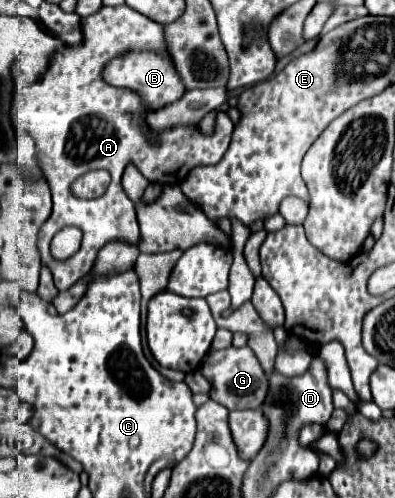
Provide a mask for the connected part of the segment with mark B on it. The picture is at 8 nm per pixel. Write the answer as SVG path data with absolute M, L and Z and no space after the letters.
M130 50L130 52L124 52L124 56L116 56L112 58L104 70L102 70L102 78L104 82L108 82L110 86L118 86L118 88L128 88L132 92L136 92L146 108L150 112L156 112L176 100L180 100L186 92L186 86L174 66L174 62L164 54L160 52L146 52L146 50Z

